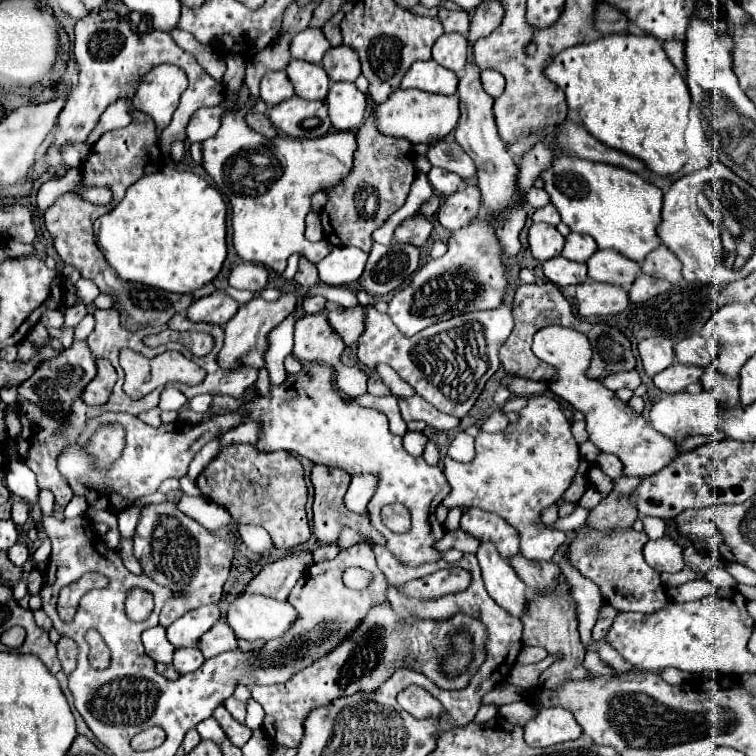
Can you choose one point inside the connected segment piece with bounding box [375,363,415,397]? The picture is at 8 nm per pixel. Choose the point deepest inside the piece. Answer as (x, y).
(399, 388)

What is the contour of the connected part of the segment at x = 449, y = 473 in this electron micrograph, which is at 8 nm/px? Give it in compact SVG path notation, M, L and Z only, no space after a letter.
M537 395L529 399L529 405L519 411L519 423L511 423L501 433L479 433L475 439L475 459L471 463L459 463L451 457L445 457L445 477L451 485L451 493L445 497L443 505L451 507L481 507L485 511L493 511L501 515L511 527L517 527L521 539L521 553L533 561L549 561L558 547L566 541L566 534L558 530L550 530L541 523L541 511L551 507L557 499L565 495L569 485L573 483L573 475L579 467L579 445L571 435L571 423L559 409L559 403L549 395Z

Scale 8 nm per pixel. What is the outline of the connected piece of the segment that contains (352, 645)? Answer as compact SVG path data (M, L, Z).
M389 601L385 603L377 603L377 607L373 607L373 611L369 611L369 615L361 621L361 627L357 627L357 631L351 631L333 651L329 651L327 655L323 655L321 659L317 659L317 663L311 663L309 667L297 671L289 681L279 683L279 685L253 685L251 687L251 697L255 701L261 703L261 707L265 709L267 717L263 721L263 729L265 733L277 743L277 745L287 745L287 747L299 747L301 739L303 739L303 723L305 723L305 715L309 715L309 711L317 709L317 707L325 707L329 705L333 699L339 697L347 697L353 695L357 691L373 691L379 685L385 683L385 679L389 679L389 675L393 675L393 671L397 671L397 667L405 665L405 667L413 667L425 675L429 675L429 679L433 679L433 683L441 677L437 673L437 663L439 663L439 647L441 647L441 639L445 629L451 629L455 625L453 619L447 619L445 623L433 623L429 619L421 619L421 623L415 623L413 627L405 627L405 631L397 631L397 615L393 615L393 607L389 607Z

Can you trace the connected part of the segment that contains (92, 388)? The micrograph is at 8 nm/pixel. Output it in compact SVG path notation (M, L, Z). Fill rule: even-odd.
M97 359L97 375L81 393L81 399L87 405L103 405L109 399L109 393L117 381L117 373L107 359Z

